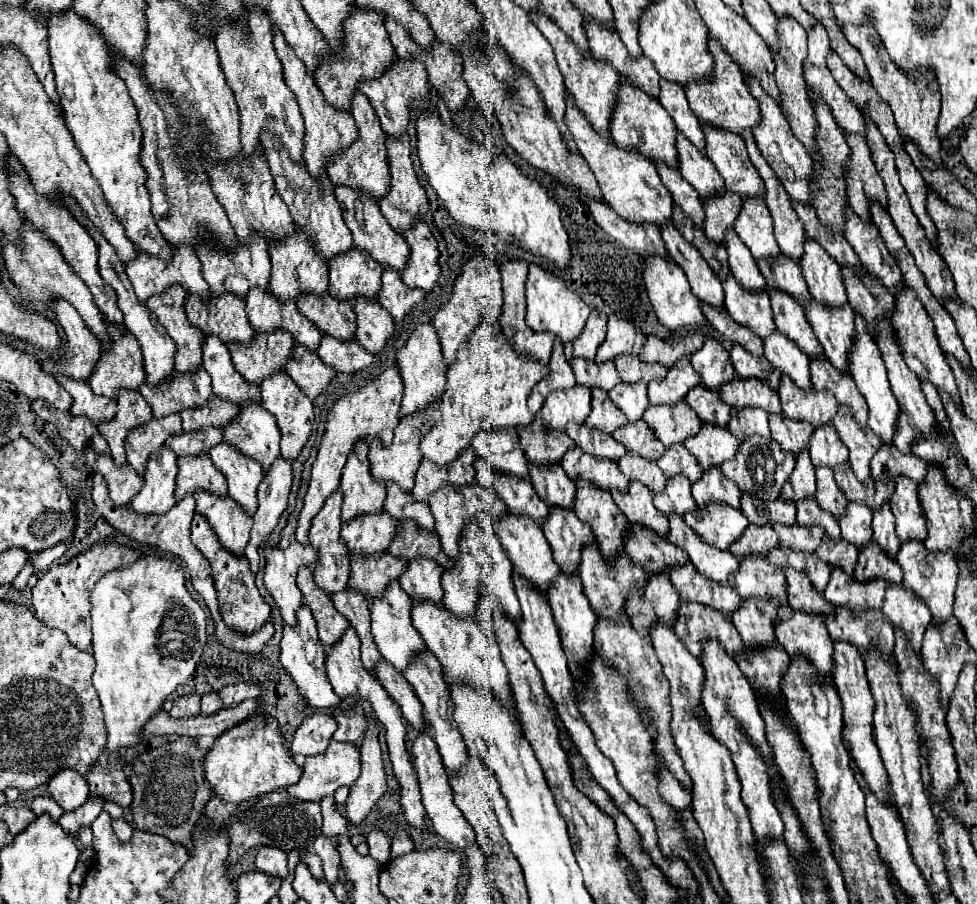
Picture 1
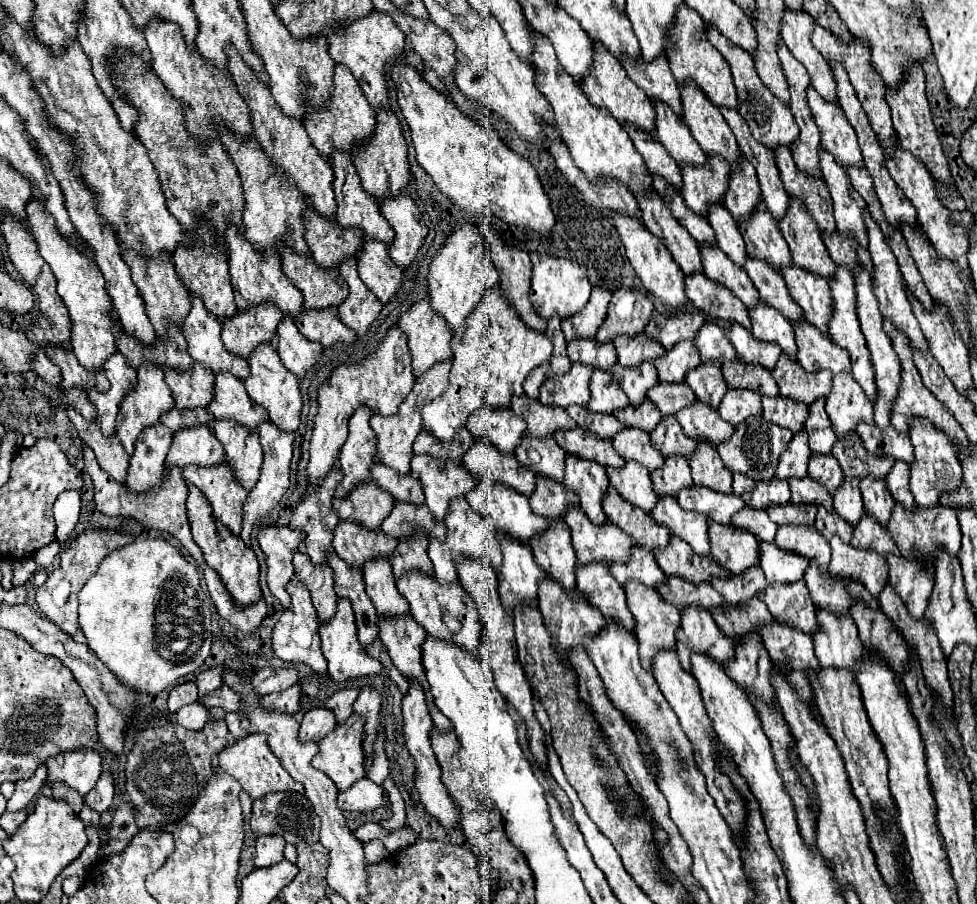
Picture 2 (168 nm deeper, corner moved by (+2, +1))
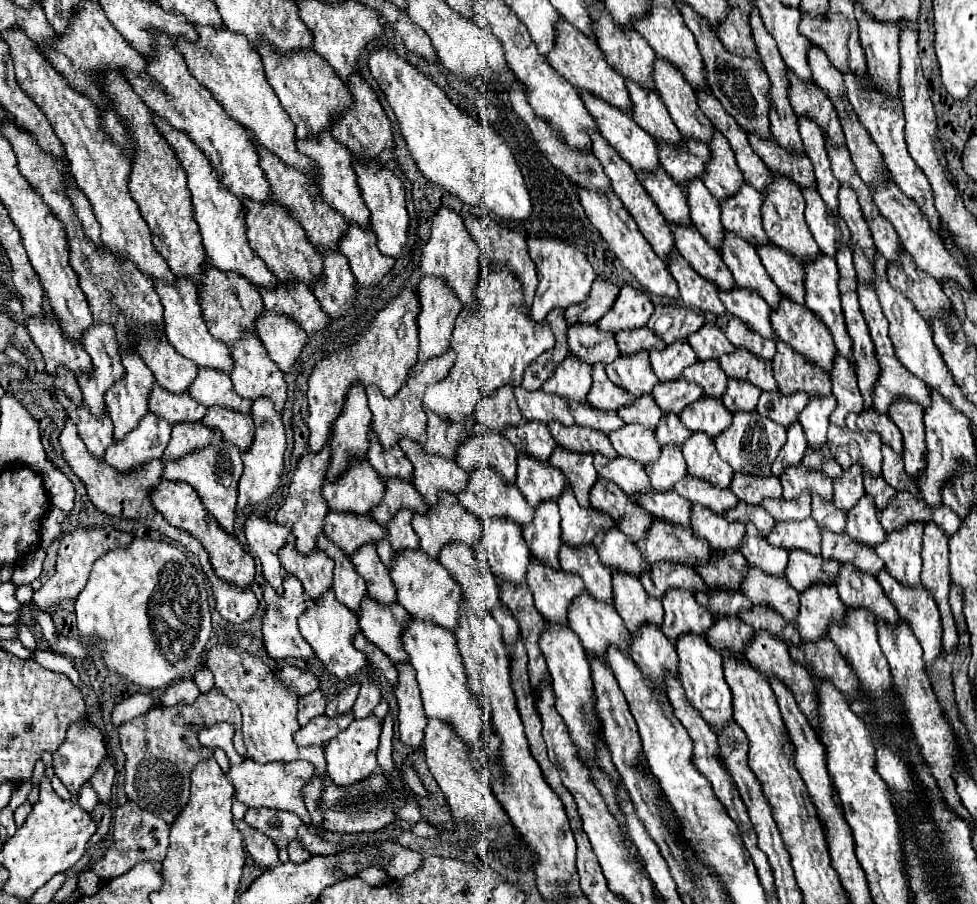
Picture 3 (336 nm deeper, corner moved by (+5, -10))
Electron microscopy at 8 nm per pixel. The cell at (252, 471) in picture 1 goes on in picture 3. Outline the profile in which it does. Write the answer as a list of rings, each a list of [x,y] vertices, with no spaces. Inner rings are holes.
[[[207,408],[203,424],[211,428],[219,428],[225,436],[225,440],[237,444],[241,450],[247,450],[251,446],[255,426],[251,420],[251,414],[233,412],[231,408]]]

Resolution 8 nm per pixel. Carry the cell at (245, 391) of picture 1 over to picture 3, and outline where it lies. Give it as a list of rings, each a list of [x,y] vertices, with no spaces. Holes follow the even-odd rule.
[[[177,278],[173,284],[165,284],[163,280],[153,280],[155,292],[163,304],[165,310],[165,334],[169,338],[169,342],[173,344],[173,348],[183,356],[189,358],[191,362],[195,362],[197,366],[205,366],[205,368],[217,368],[221,372],[231,372],[233,370],[233,360],[229,354],[227,344],[223,344],[221,340],[215,340],[201,316],[201,308],[197,304],[197,288],[191,280],[185,278]]]

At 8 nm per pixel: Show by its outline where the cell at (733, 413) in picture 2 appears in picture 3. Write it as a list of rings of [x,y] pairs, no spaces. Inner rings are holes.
[[[729,378],[729,388],[725,390],[723,404],[725,408],[729,408],[729,412],[739,412],[739,410],[749,412],[749,410],[755,410],[759,394],[761,390],[755,384]]]

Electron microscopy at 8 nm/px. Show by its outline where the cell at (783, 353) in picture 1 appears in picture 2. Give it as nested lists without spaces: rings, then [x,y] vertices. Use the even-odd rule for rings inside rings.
[[[760,303],[756,309],[750,309],[750,321],[752,321],[752,335],[756,339],[778,343],[790,359],[796,359],[794,327],[782,313]]]

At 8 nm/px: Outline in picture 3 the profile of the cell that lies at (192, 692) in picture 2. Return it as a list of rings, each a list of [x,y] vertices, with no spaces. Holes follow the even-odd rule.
[[[181,680],[173,682],[169,688],[161,692],[161,702],[165,706],[177,706],[177,704],[193,704],[193,700],[199,696],[199,688],[193,680]]]

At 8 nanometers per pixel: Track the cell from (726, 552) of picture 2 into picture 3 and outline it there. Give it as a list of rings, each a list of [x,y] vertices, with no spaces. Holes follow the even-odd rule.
[[[691,504],[693,508],[693,534],[709,542],[711,550],[737,550],[745,534],[743,522],[729,522],[723,516],[713,516],[709,508]]]

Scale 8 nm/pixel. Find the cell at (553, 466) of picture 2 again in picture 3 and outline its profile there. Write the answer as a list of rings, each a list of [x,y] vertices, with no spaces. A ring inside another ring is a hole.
[[[523,422],[517,428],[509,428],[509,432],[503,432],[509,442],[515,444],[515,448],[525,450],[533,458],[547,462],[553,448],[557,446],[547,424],[533,424],[533,422]]]

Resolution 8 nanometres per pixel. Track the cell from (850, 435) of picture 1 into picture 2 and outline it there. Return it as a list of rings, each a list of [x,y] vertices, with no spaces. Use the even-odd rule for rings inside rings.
[[[850,373],[834,377],[834,387],[826,397],[826,411],[840,439],[856,435],[856,425],[862,421],[874,425],[872,403],[868,403],[868,397]]]

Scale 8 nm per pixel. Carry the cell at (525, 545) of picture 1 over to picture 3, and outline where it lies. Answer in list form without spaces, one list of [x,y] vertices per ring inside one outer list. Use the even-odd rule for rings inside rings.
[[[477,468],[475,472],[471,472],[467,488],[463,492],[459,492],[457,498],[463,504],[463,508],[467,512],[475,514],[477,518],[499,516],[499,518],[511,518],[517,524],[527,524],[533,520],[533,508],[529,508],[525,496],[521,496],[519,488],[515,484],[501,480],[501,476],[497,476],[497,472],[493,472],[493,468]]]

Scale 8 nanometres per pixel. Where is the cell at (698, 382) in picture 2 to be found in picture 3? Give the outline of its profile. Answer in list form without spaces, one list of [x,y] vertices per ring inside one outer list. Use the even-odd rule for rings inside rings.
[[[705,360],[705,362],[695,362],[689,368],[685,368],[683,378],[699,384],[705,390],[705,396],[713,396],[713,398],[721,398],[725,388],[727,388],[727,376],[725,372],[721,372],[719,360]]]

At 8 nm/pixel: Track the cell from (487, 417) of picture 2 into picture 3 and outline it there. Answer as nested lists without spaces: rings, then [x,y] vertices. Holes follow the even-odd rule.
[[[499,388],[499,392],[493,392],[493,396],[479,400],[475,414],[477,428],[491,428],[495,432],[503,432],[507,426],[517,426],[523,418],[513,396],[513,388]]]

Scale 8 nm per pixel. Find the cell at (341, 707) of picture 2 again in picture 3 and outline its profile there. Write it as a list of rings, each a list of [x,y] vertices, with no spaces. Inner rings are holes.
[[[351,684],[351,686],[347,686],[341,694],[337,694],[337,696],[327,704],[327,712],[325,712],[325,716],[335,718],[335,716],[345,714],[347,710],[351,710],[353,704],[355,704],[357,694],[359,694],[359,684]]]

